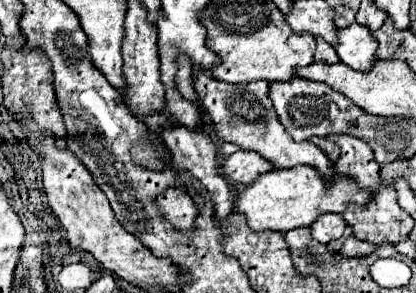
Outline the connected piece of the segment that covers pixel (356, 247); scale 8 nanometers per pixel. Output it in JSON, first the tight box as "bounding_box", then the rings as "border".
{"bounding_box":[340,235,378,257],"border":[[[352,235],[352,237],[348,237],[348,239],[344,241],[340,253],[342,253],[344,257],[366,257],[366,255],[370,255],[370,253],[376,251],[376,249],[378,249],[378,246],[362,243],[360,239],[356,239],[356,237]]]}

